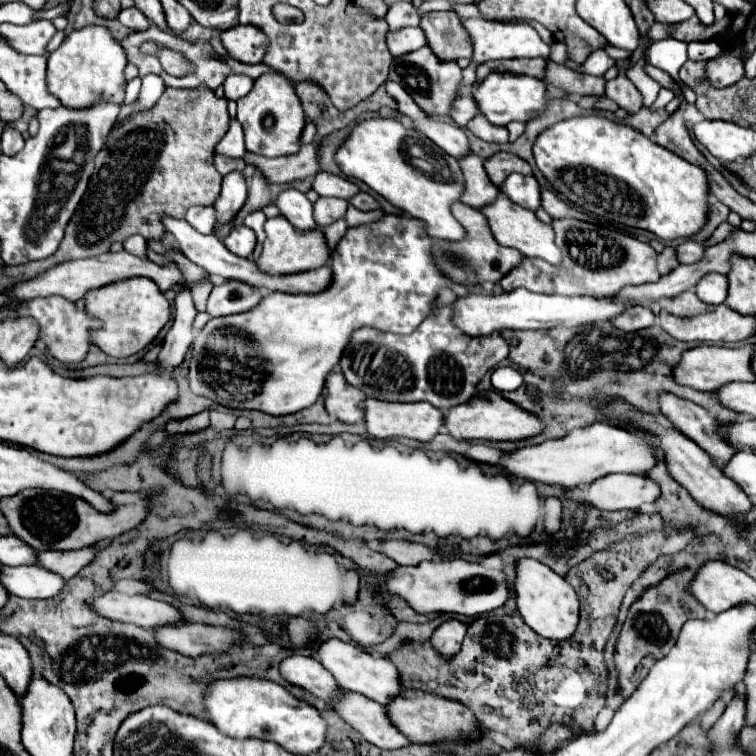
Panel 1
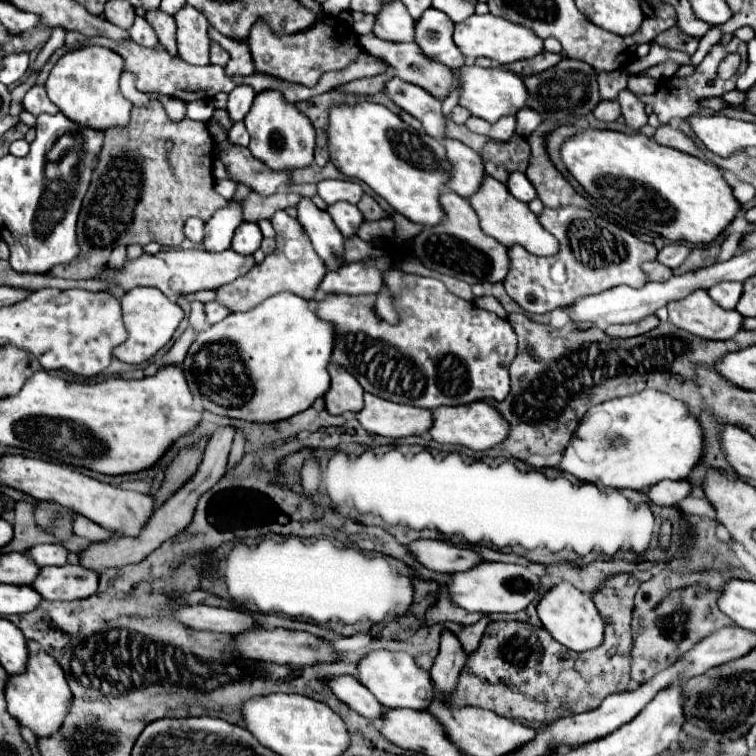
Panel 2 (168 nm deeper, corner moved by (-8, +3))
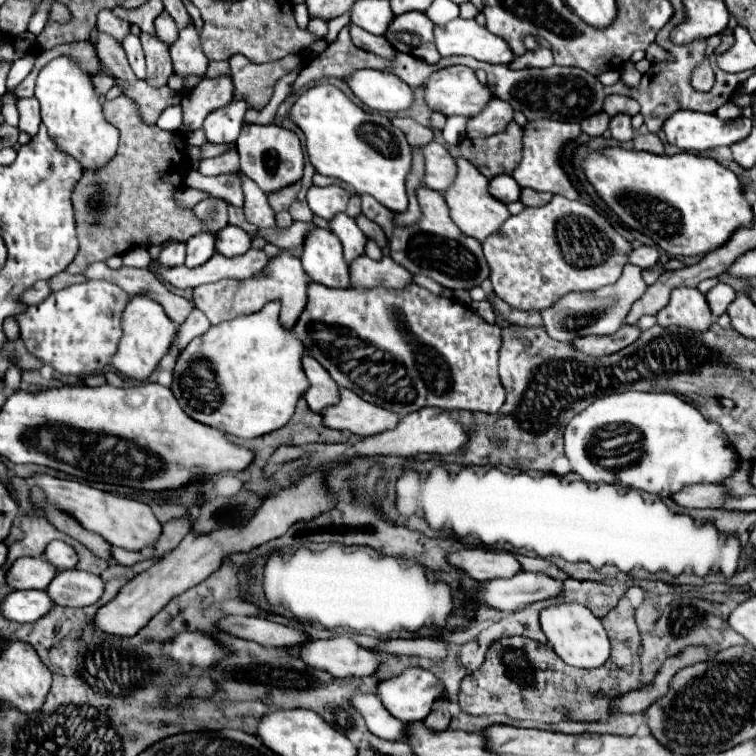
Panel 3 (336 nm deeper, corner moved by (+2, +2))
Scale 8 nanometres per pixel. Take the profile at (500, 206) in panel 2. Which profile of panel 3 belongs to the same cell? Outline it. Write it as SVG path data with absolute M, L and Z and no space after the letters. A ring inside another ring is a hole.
M463 157L457 159L457 165L459 165L459 173L457 173L457 179L455 183L443 193L447 205L449 205L449 211L451 211L451 217L453 221L457 223L457 227L469 235L469 237L475 237L479 243L483 243L489 235L493 235L497 229L501 229L501 225L509 219L509 209L505 203L497 201L491 193L489 193L489 179L483 177L469 161L465 161Z

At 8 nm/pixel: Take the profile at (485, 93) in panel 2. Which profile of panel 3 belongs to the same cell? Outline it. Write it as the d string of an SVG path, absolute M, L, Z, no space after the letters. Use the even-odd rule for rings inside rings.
M461 65L433 73L425 87L427 105L443 115L475 117L493 99L491 89L479 83L475 71Z

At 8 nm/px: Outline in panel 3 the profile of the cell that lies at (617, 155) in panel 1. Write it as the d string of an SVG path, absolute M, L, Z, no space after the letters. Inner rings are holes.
M607 147L591 151L581 169L601 201L625 225L651 237L669 255L709 253L723 245L735 229L753 221L751 205L743 199L737 175L709 157L693 153L653 155L649 151Z

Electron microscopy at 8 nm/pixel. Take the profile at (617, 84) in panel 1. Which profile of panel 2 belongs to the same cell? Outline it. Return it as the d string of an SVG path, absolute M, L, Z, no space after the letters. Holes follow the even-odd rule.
M623 90L619 94L619 104L621 104L621 114L625 118L625 124L633 130L639 130L647 124L647 114L645 114L645 106L643 102L629 90Z

